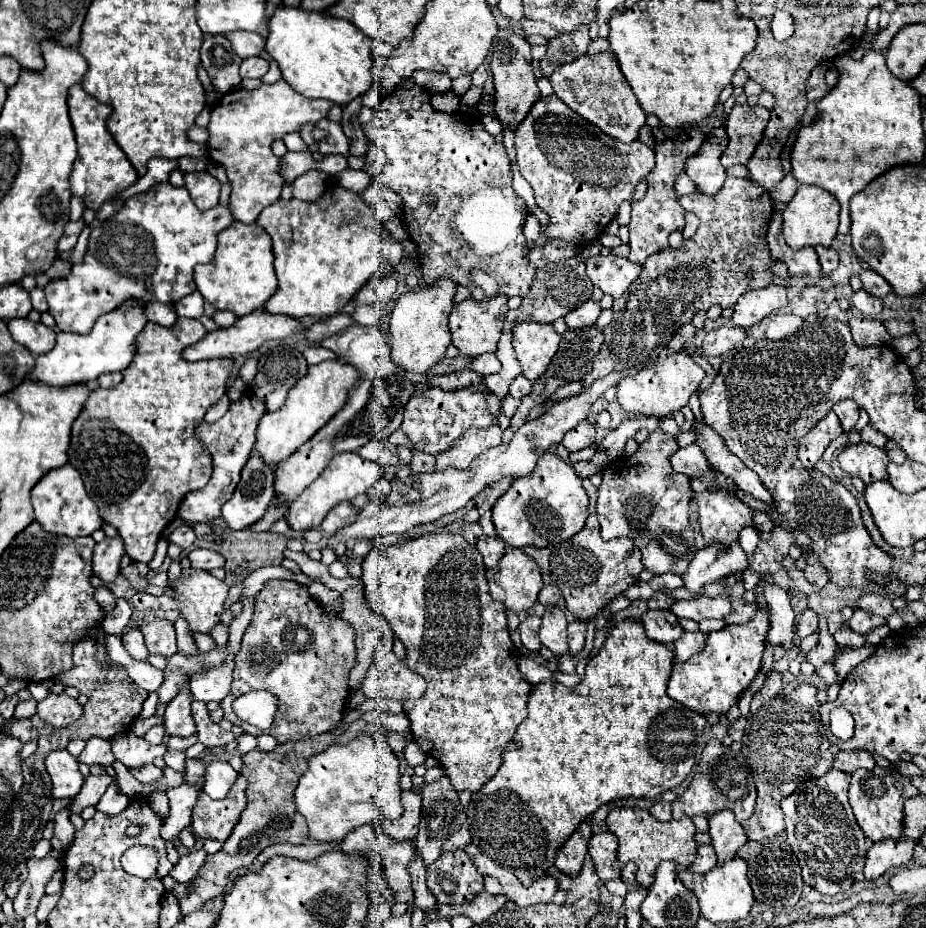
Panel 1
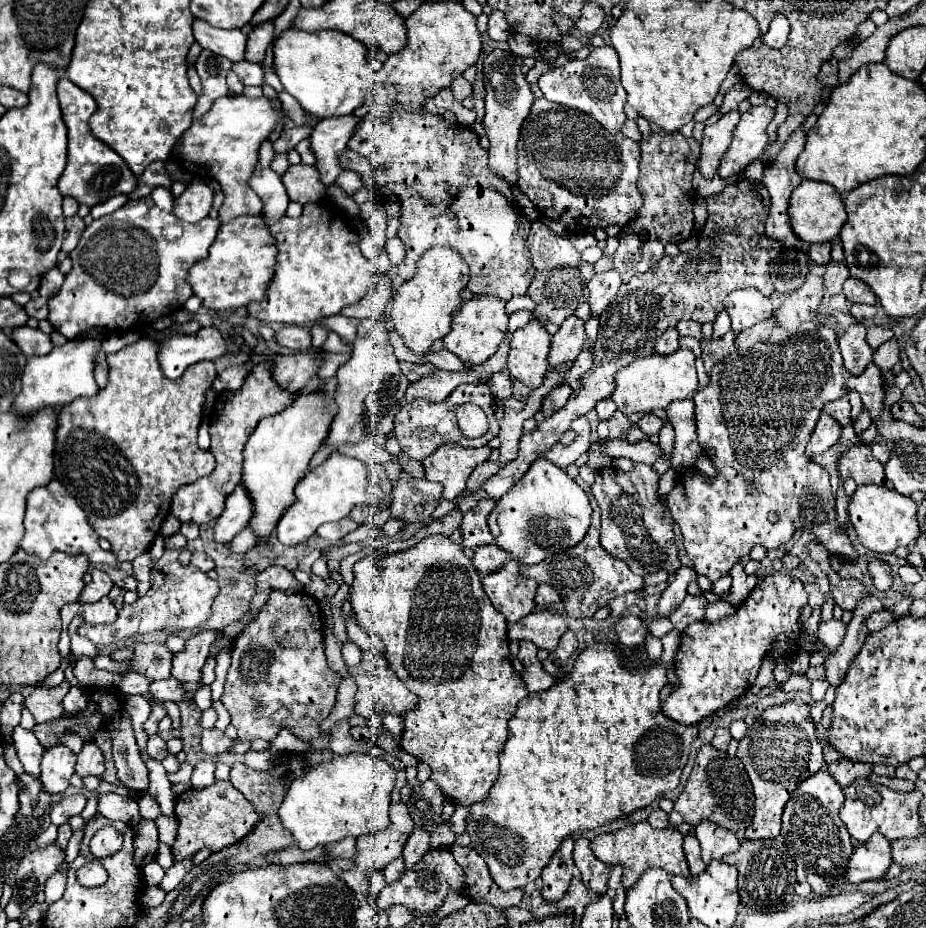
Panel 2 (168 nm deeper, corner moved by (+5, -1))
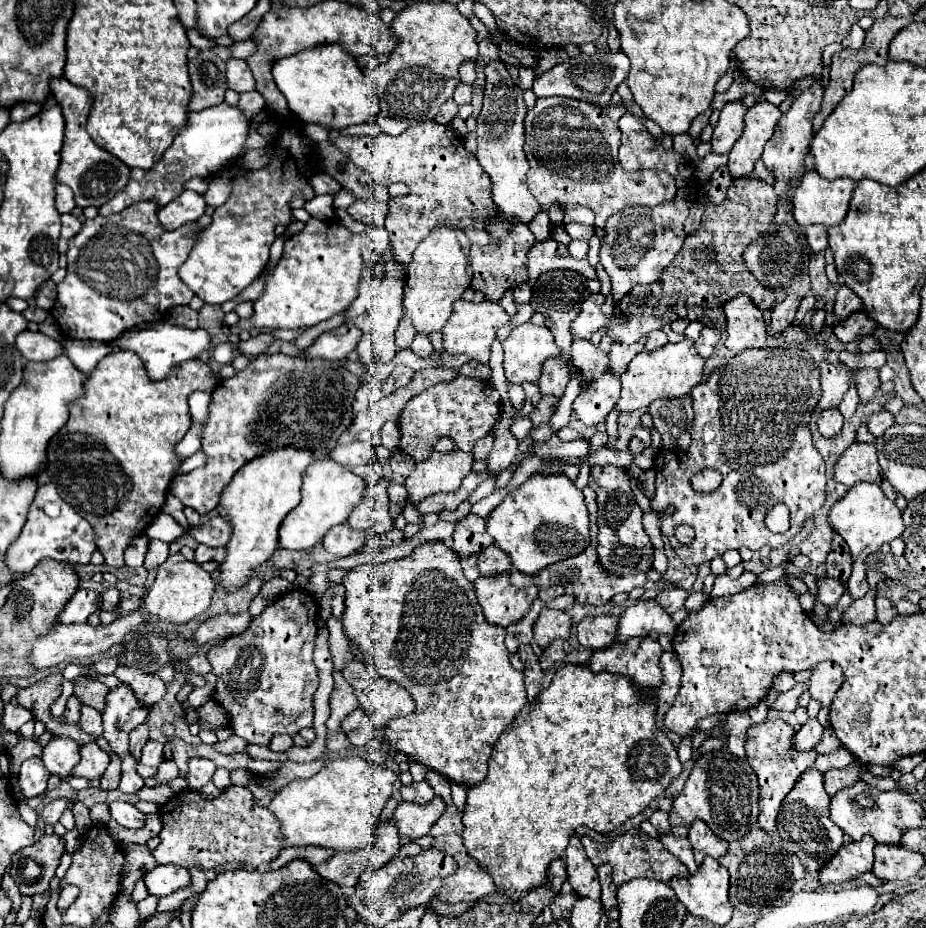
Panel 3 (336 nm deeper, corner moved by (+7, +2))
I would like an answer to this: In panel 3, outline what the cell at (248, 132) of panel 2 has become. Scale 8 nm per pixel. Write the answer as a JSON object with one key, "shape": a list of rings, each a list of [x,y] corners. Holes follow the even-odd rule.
{"shape":[[[220,104],[216,108],[206,108],[204,112],[190,112],[186,126],[176,134],[172,146],[164,152],[162,160],[156,162],[150,170],[132,168],[130,180],[110,202],[98,208],[100,216],[110,216],[122,212],[130,204],[140,200],[154,200],[160,208],[178,198],[184,192],[184,182],[190,178],[208,178],[224,170],[232,160],[244,154],[244,142],[248,138],[250,124],[238,108]]]}

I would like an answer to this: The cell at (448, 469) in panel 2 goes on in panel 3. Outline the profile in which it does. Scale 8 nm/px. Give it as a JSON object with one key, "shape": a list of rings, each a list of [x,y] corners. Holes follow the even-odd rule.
{"shape":[[[460,450],[452,454],[432,452],[428,460],[416,464],[410,476],[406,476],[404,486],[408,490],[408,500],[416,504],[436,492],[456,492],[470,470],[472,454]]]}

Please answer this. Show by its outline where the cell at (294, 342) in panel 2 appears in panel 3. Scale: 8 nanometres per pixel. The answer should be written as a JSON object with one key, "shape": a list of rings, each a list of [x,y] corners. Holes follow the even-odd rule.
{"shape":[[[258,334],[258,336],[250,338],[248,342],[238,342],[236,350],[238,350],[240,354],[244,354],[244,356],[254,358],[254,356],[258,356],[258,354],[266,352],[266,350],[268,350],[268,346],[270,346],[272,342],[274,342],[274,340],[272,340],[272,336],[270,336],[270,334]]]}

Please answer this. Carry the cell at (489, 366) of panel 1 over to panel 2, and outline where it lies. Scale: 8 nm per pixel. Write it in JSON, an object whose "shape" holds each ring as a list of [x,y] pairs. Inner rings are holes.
{"shape":[[[442,349],[440,353],[430,351],[430,355],[426,359],[430,363],[434,363],[438,369],[446,369],[446,371],[464,371],[466,369],[466,363],[458,355],[450,353],[448,349]]]}

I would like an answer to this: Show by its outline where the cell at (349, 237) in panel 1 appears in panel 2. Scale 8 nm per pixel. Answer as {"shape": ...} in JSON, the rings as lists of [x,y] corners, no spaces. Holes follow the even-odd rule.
{"shape":[[[324,201],[306,203],[300,217],[268,217],[262,215],[266,227],[276,239],[278,255],[276,255],[276,275],[266,291],[266,299],[262,303],[250,303],[248,315],[260,321],[276,321],[284,325],[312,325],[318,319],[338,315],[346,305],[352,305],[364,297],[364,293],[376,283],[376,273],[372,261],[366,261],[360,249],[360,235],[348,225],[346,213],[334,205]]]}

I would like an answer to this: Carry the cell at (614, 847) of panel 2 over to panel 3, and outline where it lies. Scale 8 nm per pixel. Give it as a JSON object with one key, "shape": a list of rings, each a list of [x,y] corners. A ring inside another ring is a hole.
{"shape":[[[622,834],[622,836],[616,836],[614,840],[610,840],[608,844],[600,844],[588,836],[582,838],[582,846],[586,850],[586,856],[588,860],[594,864],[594,866],[600,866],[600,864],[610,864],[612,866],[612,882],[616,886],[624,884],[624,882],[630,882],[634,878],[652,878],[652,880],[660,880],[660,882],[668,882],[670,878],[674,876],[690,876],[688,868],[684,864],[680,864],[680,860],[676,860],[662,844],[660,840],[656,838],[650,838],[646,834]]]}

